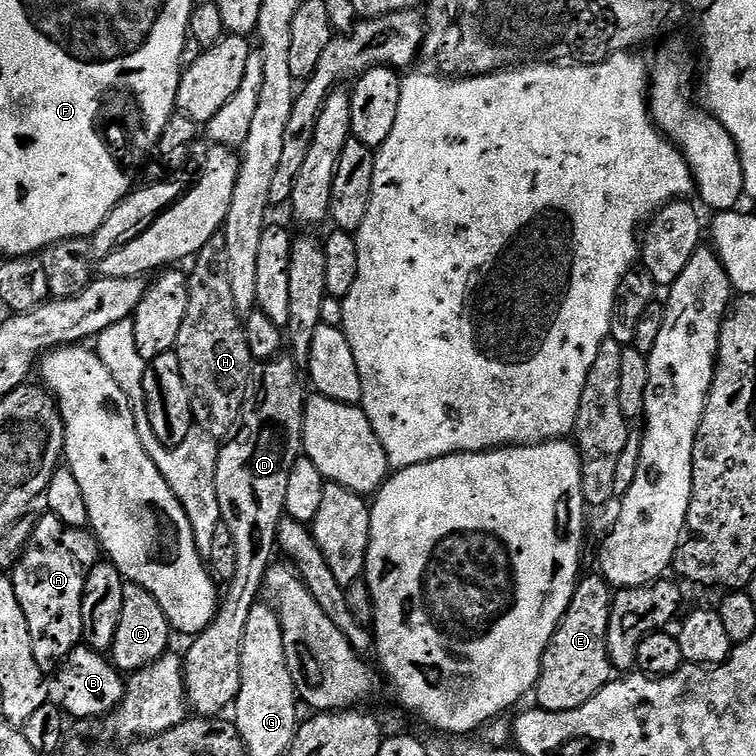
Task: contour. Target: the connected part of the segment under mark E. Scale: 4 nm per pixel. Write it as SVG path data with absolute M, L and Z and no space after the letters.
M587 576L577 583L570 598L570 606L560 619L554 638L550 638L548 649L540 663L534 697L536 696L535 703L547 712L578 710L614 678L606 642L614 592L603 576Z

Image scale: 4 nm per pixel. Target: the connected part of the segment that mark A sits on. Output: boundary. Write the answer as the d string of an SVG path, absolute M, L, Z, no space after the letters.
M45 514L32 525L28 544L10 572L18 606L26 614L30 626L30 646L34 646L34 662L46 674L57 671L58 665L76 648L81 647L82 590L90 570L101 559L102 549L91 531L71 528L53 514Z

